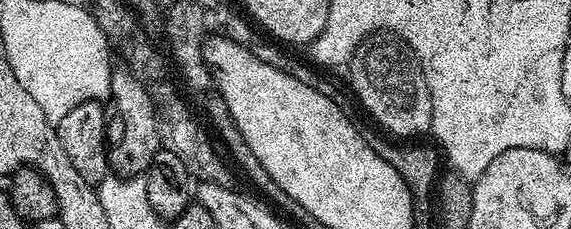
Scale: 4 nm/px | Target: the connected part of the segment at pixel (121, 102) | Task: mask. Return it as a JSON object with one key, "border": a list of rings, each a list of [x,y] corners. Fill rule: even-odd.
{"border":[[[114,71],[109,83],[105,108],[105,142],[109,154],[109,167],[120,177],[140,177],[151,166],[151,158],[161,144],[156,129],[157,107],[132,71]]]}

